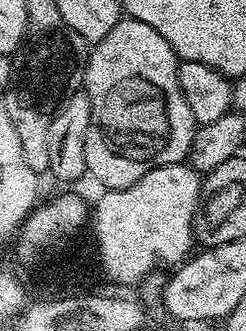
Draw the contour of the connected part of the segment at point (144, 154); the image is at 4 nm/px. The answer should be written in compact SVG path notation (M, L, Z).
M123 16L104 36L104 40L93 43L86 59L86 80L84 89L90 97L92 120L90 131L84 140L84 160L87 175L102 185L106 190L128 188L157 166L171 166L177 162L185 163L194 146L196 123L192 108L184 98L180 88L178 63L180 59L174 50L148 24L129 16Z

